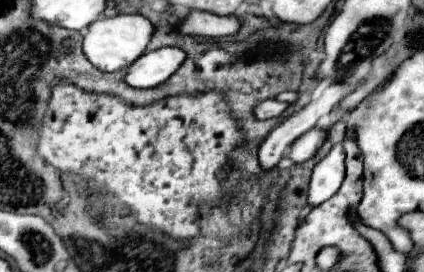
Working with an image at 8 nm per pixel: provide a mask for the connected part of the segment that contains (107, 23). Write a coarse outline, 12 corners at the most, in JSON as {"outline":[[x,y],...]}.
{"outline":[[144,16],[98,18],[84,36],[102,72],[128,68],[154,34]]}

